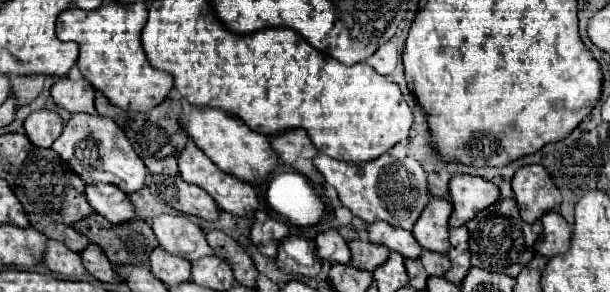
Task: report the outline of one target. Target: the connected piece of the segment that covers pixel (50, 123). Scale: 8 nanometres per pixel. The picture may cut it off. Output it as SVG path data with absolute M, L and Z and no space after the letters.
M38 109L24 121L24 131L36 147L50 147L60 137L62 127L64 123L60 115L50 109Z

